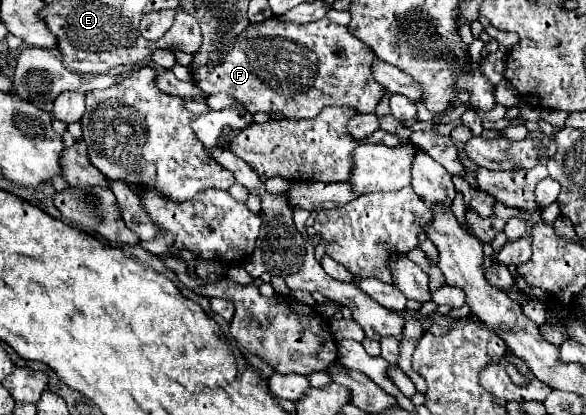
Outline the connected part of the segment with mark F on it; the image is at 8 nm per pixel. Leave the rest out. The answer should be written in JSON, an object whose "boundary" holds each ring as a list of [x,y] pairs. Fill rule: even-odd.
{"boundary":[[[268,18],[258,24],[250,24],[234,44],[234,48],[224,56],[218,66],[204,66],[194,72],[194,82],[204,92],[226,92],[228,96],[244,102],[250,112],[280,112],[286,118],[312,118],[320,114],[326,106],[352,106],[358,112],[374,112],[376,104],[384,96],[384,88],[372,78],[370,64],[374,60],[372,50],[356,40],[346,26],[338,26],[328,18],[310,24],[286,24],[278,18]]]}

